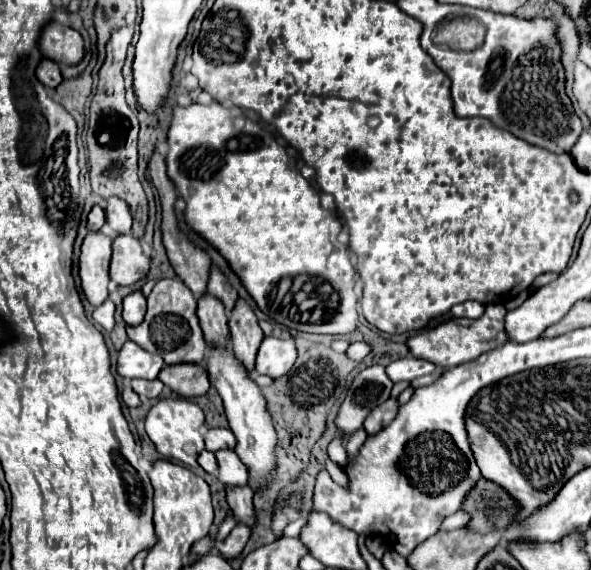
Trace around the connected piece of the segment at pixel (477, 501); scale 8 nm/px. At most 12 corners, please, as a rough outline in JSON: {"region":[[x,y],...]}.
{"region":[[477,480],[461,508],[479,534],[507,530],[521,512],[499,484]]}

